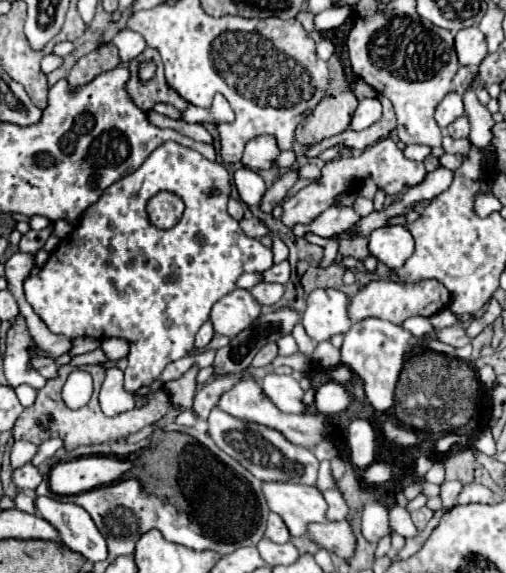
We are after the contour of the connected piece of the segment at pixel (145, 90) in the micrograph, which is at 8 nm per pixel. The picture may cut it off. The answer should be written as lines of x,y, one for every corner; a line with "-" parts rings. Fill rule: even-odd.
145,49
143,51
143,55
137,59
139,63
143,61
143,59
153,59
155,63
157,63
157,75
153,77
153,81
149,81
149,83
139,83
139,79
137,79
137,75
135,73
131,73
131,81
127,81
127,93
129,93
129,97
131,97
131,101
141,109
141,111
151,111
153,109
153,105
155,103
159,103
159,101
163,101
163,103
171,103
173,107
177,107
179,111
185,111
187,107
189,107
189,101
185,101
175,89
171,89
169,85
167,85
167,81
165,81
165,73
163,73
163,61
161,61
161,57
157,59
157,51
153,51
153,49

